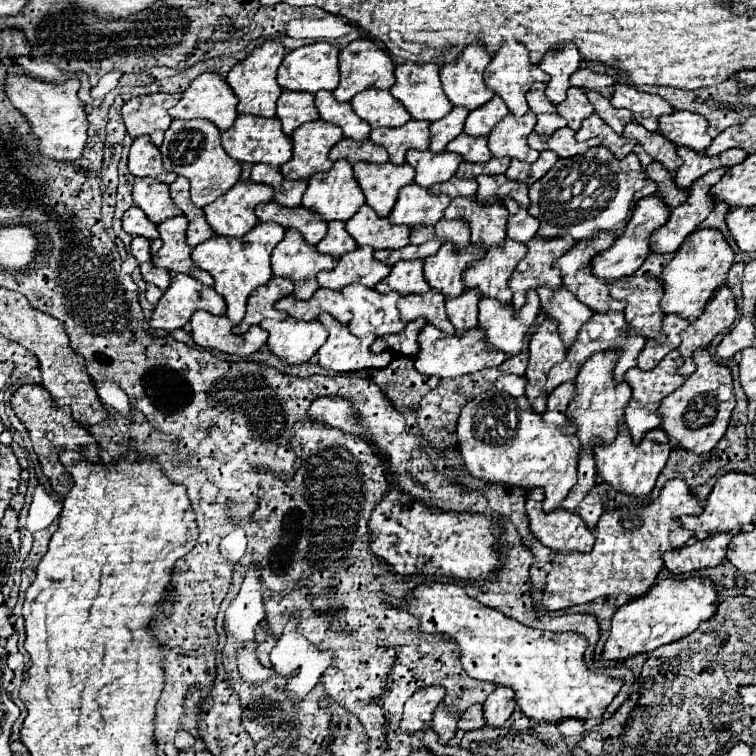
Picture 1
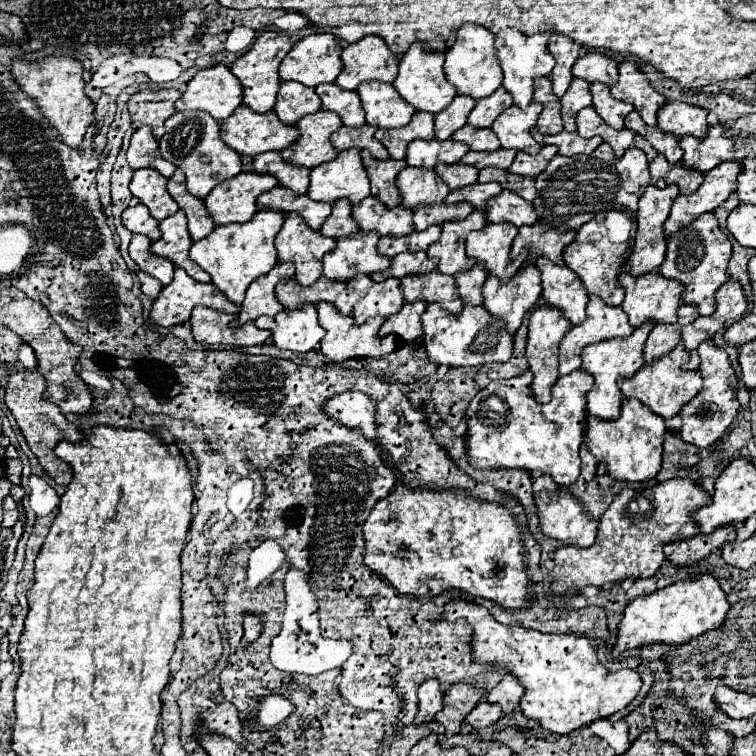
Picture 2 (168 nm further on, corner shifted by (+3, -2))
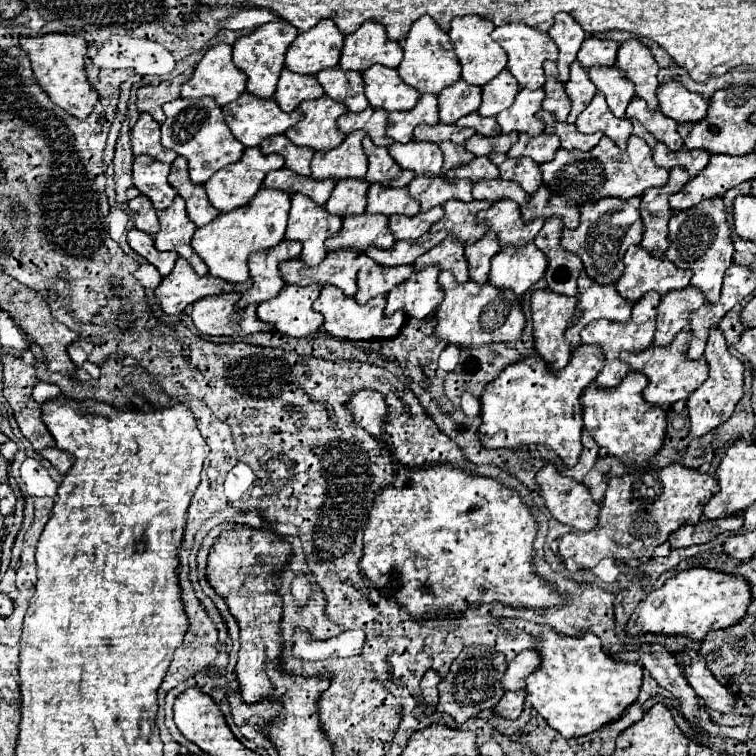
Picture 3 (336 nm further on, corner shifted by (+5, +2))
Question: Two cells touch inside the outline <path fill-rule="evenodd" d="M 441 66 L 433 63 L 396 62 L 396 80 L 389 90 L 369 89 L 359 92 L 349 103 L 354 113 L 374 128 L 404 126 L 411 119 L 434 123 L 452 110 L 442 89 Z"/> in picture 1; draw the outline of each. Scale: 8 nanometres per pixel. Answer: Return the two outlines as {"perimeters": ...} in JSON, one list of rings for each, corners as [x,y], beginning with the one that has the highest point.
{"perimeters":[[[[396,62],[396,80],[389,92],[408,110],[412,119],[434,123],[452,110],[452,104],[442,89],[440,70],[441,66],[433,63]]],[[[369,89],[359,92],[349,104],[352,106],[354,113],[364,120],[364,122],[370,124],[373,129],[404,126],[404,124],[412,119],[408,110],[394,96],[391,96],[389,90]]]]}

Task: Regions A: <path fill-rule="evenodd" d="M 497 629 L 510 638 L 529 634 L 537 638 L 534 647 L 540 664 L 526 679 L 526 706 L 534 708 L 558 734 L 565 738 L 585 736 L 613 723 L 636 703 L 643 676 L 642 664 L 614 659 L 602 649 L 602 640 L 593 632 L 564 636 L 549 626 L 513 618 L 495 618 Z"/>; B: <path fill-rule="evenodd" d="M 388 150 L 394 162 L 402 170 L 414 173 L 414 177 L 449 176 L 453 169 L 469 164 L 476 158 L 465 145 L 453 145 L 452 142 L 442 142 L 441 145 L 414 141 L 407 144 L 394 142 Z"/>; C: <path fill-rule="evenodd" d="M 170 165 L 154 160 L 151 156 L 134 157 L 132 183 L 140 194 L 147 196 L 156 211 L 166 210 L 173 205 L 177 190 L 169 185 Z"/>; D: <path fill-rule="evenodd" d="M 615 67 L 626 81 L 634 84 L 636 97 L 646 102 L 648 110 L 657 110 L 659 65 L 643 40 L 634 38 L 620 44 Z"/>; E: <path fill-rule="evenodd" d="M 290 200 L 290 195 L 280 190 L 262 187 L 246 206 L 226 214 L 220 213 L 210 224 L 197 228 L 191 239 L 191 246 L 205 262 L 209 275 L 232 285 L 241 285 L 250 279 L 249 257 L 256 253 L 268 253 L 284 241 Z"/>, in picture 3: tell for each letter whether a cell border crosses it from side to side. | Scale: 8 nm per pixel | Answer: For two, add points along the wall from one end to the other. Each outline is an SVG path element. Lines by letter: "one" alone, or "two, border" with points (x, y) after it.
A: one
B: two, border (440, 145), (439, 148), (443, 158), (442, 174)
C: one
D: one
E: one

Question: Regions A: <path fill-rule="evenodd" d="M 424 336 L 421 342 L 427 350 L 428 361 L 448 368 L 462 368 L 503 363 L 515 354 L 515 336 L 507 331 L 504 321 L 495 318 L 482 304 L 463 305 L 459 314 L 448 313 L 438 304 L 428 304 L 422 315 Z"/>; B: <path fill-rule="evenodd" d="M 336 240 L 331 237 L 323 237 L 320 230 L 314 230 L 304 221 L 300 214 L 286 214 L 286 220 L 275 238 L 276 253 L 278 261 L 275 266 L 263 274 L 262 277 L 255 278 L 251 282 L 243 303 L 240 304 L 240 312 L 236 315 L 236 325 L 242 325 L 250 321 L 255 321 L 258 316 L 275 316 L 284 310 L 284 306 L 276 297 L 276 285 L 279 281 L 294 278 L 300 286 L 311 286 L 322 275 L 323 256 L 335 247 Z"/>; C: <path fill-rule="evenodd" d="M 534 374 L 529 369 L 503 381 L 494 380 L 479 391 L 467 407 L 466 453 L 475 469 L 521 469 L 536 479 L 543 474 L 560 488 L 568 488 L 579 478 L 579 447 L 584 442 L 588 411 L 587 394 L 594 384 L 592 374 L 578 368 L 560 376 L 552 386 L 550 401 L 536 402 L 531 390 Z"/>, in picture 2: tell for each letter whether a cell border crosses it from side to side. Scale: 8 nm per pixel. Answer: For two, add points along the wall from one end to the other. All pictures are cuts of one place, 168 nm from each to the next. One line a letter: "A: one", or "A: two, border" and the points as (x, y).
A: one
B: two, border (278, 261), (289, 261), (295, 268), (294, 277)
C: one

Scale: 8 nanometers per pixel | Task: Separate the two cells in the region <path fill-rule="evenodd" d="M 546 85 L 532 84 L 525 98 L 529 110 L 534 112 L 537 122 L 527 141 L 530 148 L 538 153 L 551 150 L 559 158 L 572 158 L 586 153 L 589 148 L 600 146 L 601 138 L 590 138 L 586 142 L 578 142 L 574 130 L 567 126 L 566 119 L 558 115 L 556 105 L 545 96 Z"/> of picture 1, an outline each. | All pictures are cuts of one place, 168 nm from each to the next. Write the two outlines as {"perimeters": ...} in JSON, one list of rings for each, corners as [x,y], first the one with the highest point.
{"perimeters":[[[[542,83],[532,84],[525,98],[529,106],[529,110],[534,112],[537,122],[534,125],[533,132],[538,135],[551,136],[559,128],[567,125],[566,119],[558,115],[556,105],[549,102],[545,96],[546,85]]],[[[567,125],[556,130],[551,136],[538,135],[536,132],[532,132],[529,134],[527,141],[530,148],[538,153],[551,150],[559,158],[572,158],[586,153],[589,148],[601,145],[601,138],[598,137],[590,138],[586,142],[578,142],[574,130],[571,130]]]]}

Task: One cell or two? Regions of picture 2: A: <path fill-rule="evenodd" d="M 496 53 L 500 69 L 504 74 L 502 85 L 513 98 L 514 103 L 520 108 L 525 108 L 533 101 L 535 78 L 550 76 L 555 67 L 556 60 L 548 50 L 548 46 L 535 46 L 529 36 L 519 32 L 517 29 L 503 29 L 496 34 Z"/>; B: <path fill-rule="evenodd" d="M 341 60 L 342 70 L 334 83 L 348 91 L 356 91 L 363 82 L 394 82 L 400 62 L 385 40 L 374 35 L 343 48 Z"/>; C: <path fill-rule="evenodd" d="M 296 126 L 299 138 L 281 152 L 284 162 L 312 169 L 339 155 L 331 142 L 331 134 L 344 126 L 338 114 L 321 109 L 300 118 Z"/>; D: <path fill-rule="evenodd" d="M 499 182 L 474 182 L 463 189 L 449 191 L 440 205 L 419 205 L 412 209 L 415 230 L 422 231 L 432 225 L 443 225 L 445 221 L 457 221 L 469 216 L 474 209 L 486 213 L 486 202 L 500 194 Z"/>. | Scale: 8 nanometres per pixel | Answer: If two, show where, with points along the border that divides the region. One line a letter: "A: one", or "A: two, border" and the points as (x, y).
A: one
B: one
C: one
D: two, border (444, 202), (448, 204), (468, 202), (474, 208)

